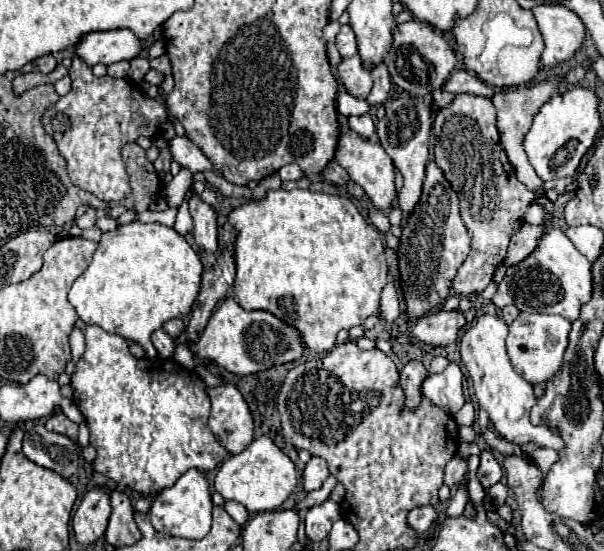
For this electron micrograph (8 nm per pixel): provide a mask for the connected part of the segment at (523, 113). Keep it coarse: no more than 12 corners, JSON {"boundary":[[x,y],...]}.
{"boundary":[[546,78],[526,88],[498,90],[500,144],[518,178],[542,186],[522,140],[534,116],[558,92]]}

